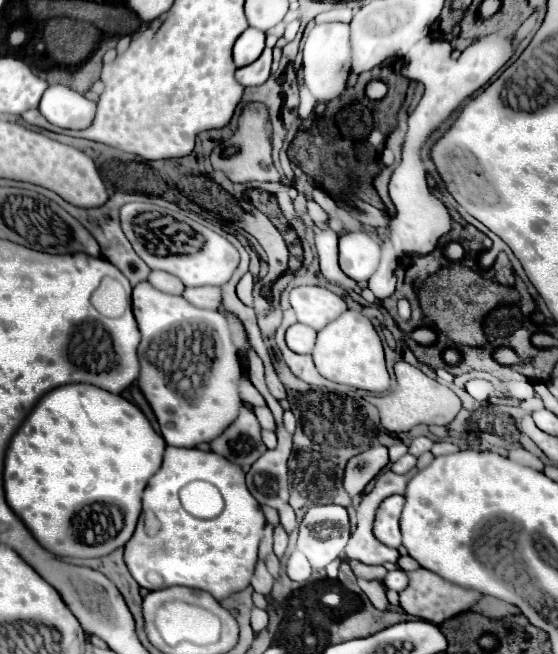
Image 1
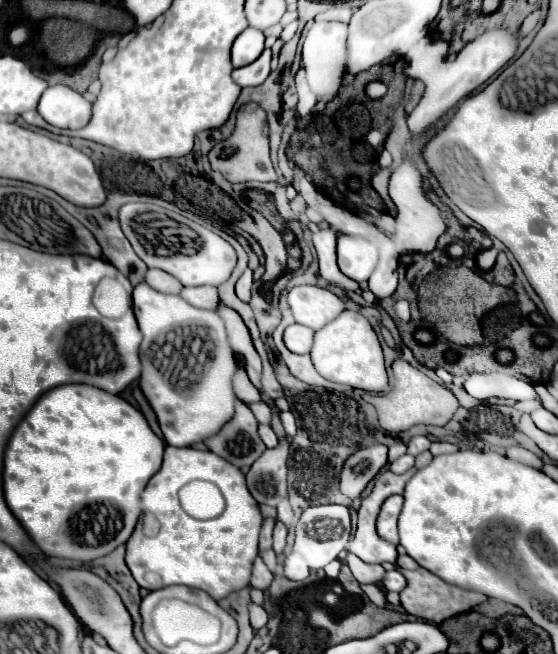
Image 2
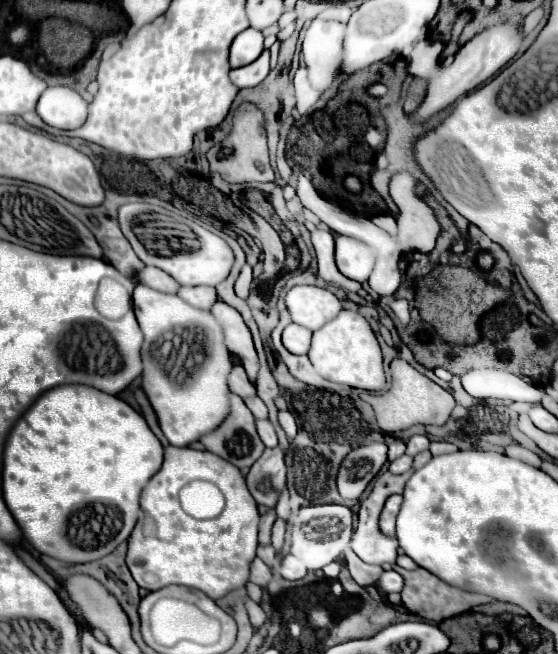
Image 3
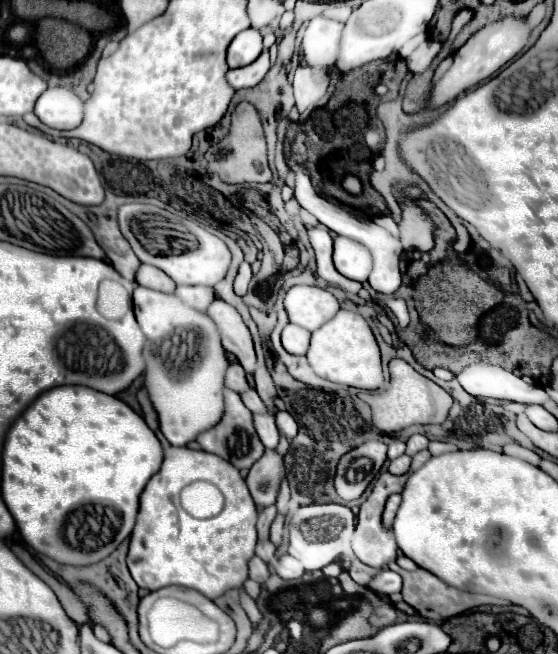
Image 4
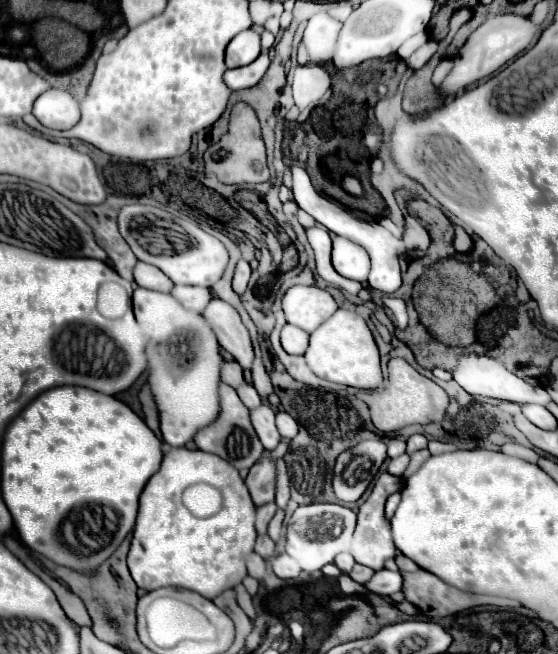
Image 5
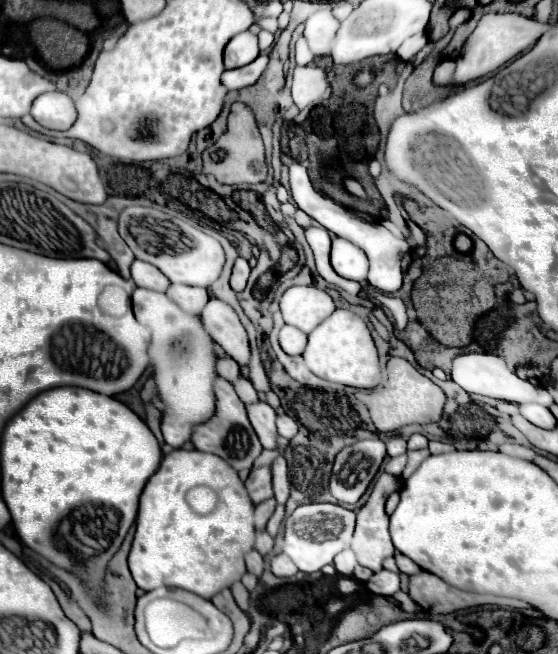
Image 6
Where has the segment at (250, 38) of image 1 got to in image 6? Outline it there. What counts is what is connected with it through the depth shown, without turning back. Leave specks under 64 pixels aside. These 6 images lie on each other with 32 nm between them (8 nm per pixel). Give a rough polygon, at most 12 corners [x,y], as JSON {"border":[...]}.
{"border":[[240,32],[224,50],[226,68],[258,58],[258,36]]}

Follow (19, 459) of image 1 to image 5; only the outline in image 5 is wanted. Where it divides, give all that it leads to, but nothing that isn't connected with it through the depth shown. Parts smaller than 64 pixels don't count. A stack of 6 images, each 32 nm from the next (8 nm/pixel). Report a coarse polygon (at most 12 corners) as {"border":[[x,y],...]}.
{"border":[[42,392],[2,498],[30,550],[90,572],[132,530],[160,440],[124,402]]}

